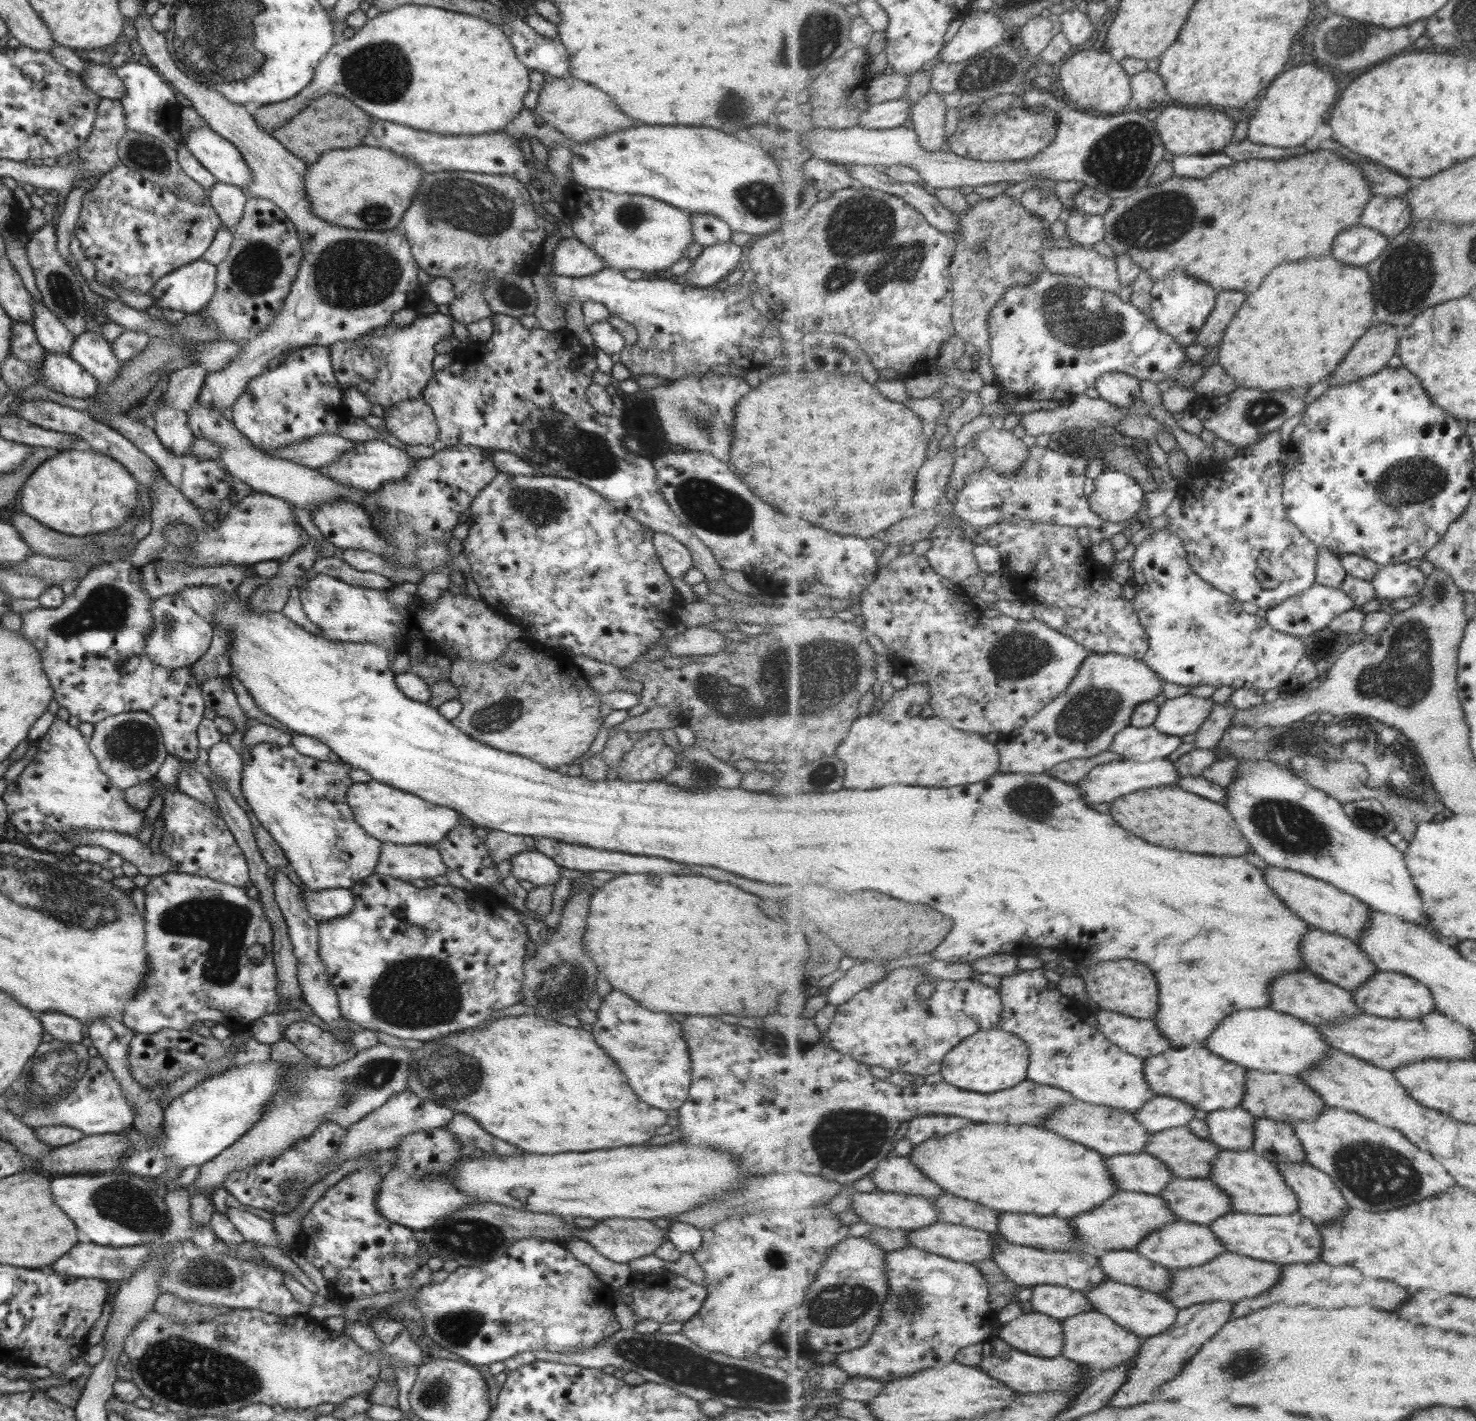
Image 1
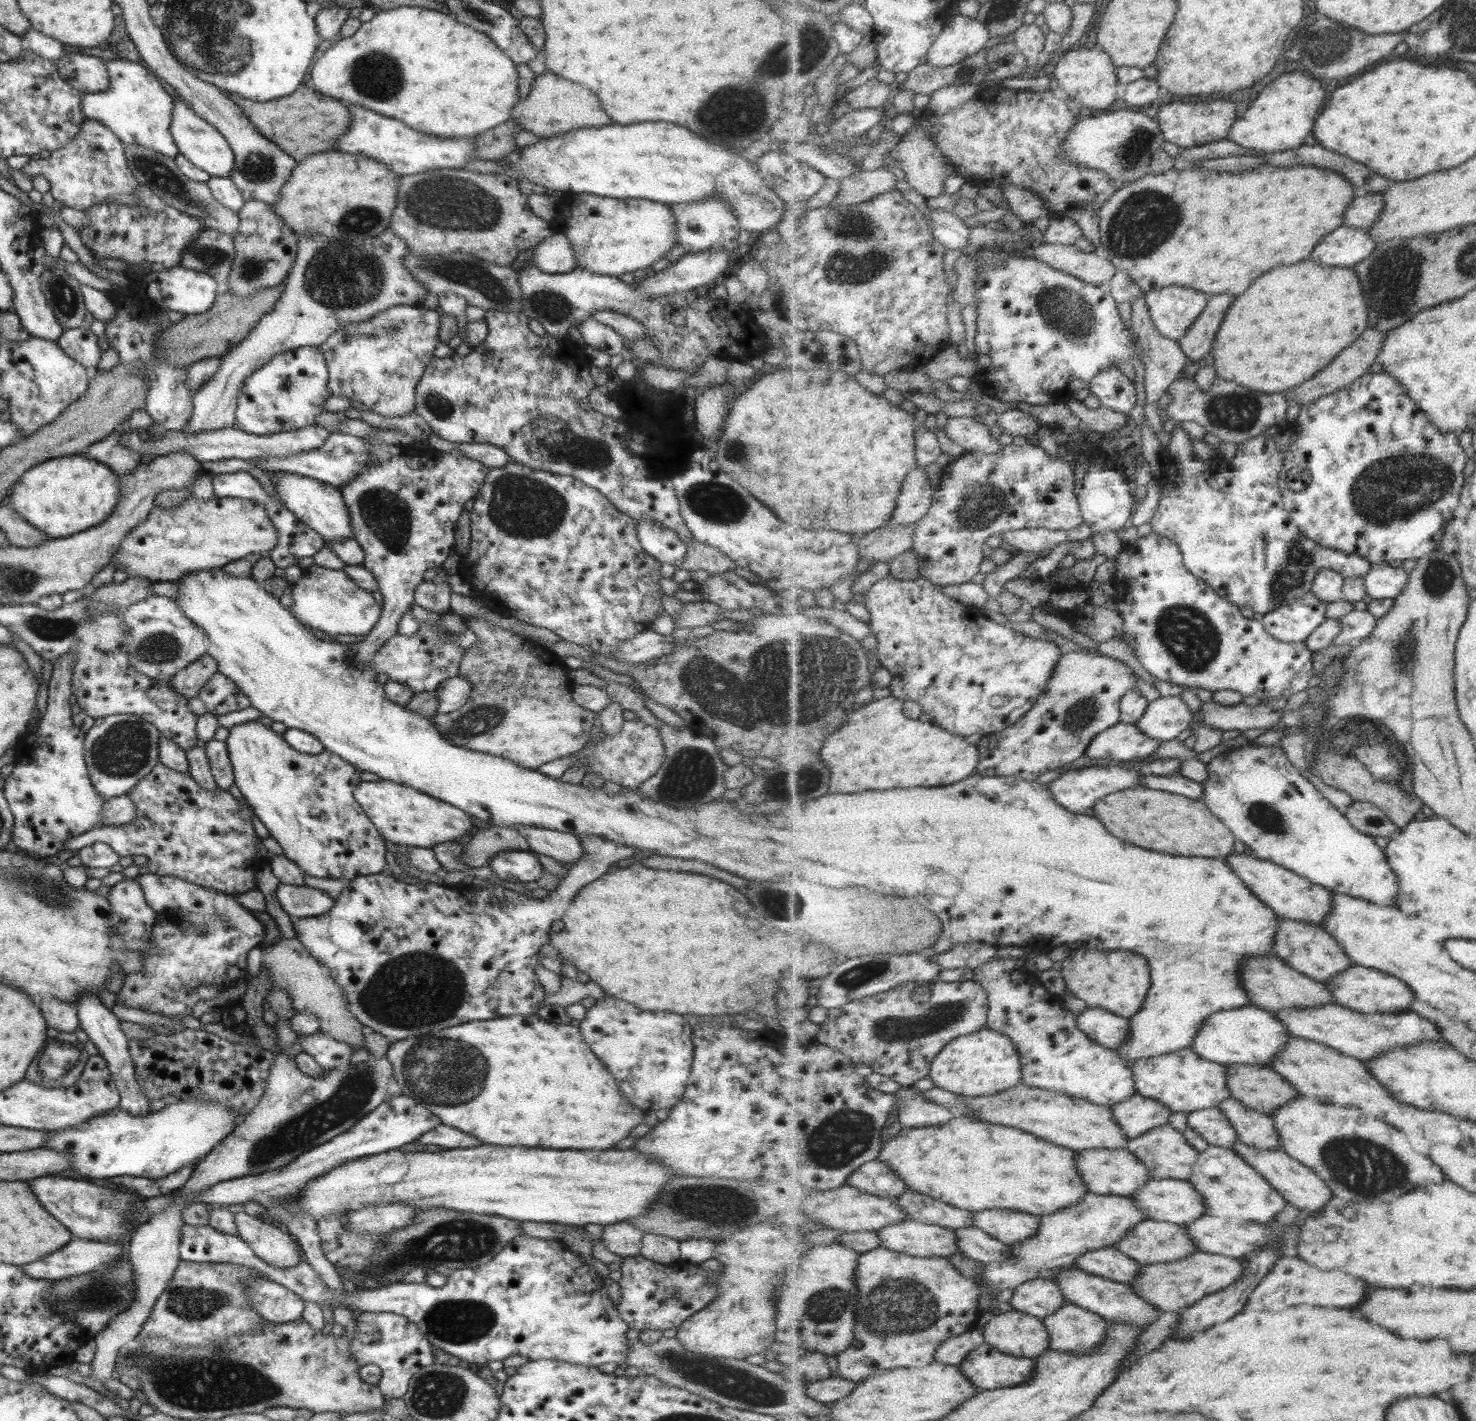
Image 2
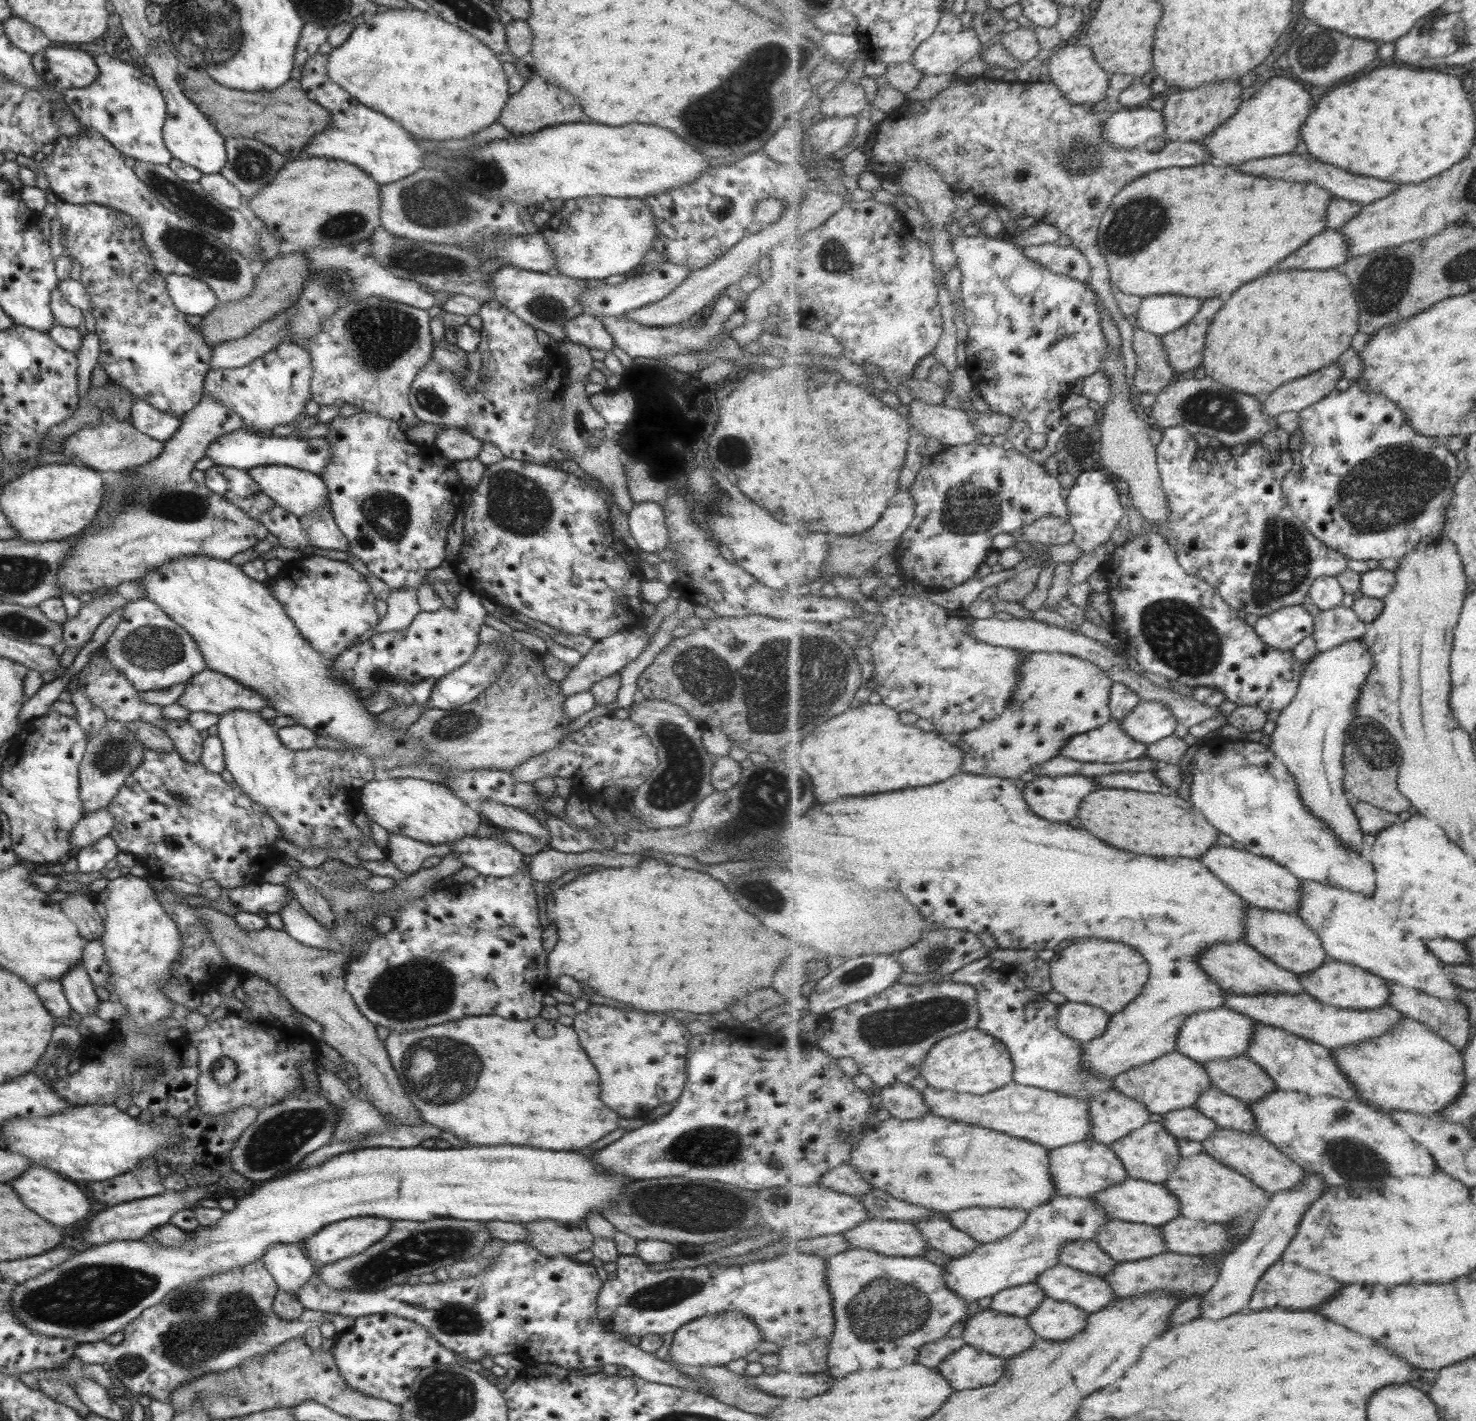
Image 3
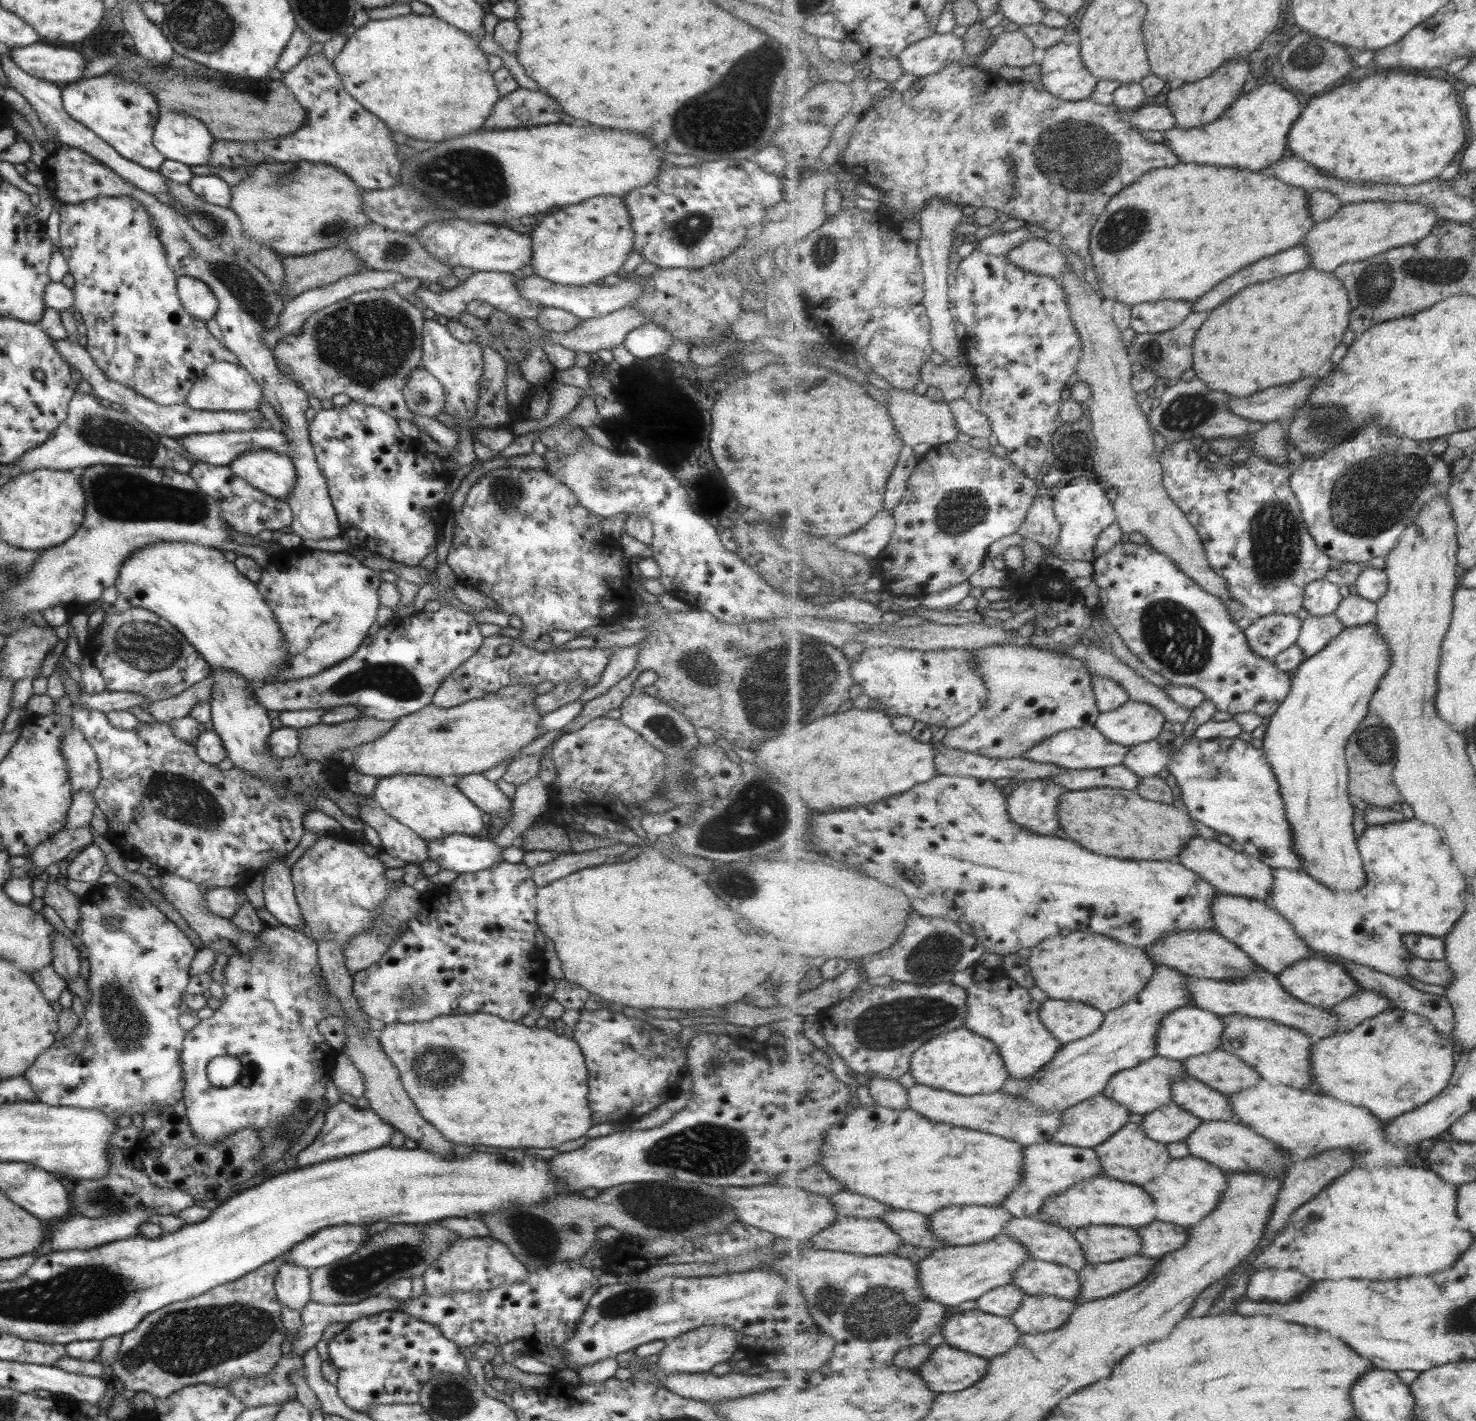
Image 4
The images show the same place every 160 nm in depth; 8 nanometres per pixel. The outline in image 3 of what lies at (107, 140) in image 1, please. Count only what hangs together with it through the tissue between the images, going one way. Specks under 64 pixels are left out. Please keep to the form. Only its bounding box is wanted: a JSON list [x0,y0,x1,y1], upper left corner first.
[14,127,256,304]

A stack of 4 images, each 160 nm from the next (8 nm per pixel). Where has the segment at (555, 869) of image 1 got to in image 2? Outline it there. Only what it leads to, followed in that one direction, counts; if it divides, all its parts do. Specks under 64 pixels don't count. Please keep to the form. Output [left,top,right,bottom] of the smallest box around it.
[486,850,543,882]

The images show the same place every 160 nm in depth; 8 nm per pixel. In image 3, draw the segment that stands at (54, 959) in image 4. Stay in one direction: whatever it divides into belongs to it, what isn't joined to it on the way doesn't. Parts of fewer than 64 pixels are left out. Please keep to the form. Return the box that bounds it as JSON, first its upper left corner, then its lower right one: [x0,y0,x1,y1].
[60,967,99,1014]

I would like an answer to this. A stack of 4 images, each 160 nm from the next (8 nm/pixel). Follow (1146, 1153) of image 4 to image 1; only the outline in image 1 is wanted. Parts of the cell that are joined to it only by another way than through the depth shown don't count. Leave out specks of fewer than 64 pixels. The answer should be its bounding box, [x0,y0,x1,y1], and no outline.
[1146,1126,1223,1179]

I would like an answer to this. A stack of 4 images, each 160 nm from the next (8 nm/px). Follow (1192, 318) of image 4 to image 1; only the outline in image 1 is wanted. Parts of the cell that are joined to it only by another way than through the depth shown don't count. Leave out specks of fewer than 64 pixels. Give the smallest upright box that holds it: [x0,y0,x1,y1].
[1193,291,1247,347]

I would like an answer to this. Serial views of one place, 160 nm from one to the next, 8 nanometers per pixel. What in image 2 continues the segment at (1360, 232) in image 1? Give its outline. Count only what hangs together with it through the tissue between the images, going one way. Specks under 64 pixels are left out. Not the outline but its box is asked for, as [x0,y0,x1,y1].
[1306,226,1377,267]

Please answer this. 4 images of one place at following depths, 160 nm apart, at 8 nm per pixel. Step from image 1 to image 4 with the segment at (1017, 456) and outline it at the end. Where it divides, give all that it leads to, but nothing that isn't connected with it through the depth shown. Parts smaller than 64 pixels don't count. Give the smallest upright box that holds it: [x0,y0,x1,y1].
[885,387,963,447]

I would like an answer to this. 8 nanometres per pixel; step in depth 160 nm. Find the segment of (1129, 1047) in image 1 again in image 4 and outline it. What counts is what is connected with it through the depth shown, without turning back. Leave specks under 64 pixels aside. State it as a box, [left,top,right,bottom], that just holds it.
[1041,998,1106,1045]

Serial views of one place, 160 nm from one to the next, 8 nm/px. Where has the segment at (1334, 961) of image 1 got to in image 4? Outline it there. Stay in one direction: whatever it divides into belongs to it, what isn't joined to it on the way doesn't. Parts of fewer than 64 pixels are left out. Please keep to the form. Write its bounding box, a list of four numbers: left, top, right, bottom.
[1214,893,1313,975]

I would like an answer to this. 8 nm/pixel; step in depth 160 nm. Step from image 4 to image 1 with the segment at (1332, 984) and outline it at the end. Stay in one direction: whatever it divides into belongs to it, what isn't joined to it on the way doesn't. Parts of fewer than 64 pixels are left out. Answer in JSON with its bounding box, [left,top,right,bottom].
[1353,970,1436,1019]

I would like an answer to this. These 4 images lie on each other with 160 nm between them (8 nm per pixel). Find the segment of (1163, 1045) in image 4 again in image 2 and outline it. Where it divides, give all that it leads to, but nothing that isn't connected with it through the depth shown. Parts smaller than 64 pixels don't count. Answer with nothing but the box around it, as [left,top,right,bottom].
[1192,1004,1295,1066]

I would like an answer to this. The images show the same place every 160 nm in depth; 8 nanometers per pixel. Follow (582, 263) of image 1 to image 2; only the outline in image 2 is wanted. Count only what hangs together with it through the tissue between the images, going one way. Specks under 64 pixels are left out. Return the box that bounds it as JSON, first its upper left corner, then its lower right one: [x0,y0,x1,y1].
[529,234,576,274]

